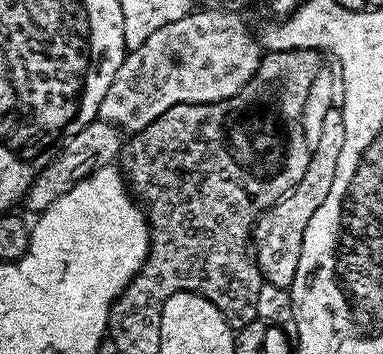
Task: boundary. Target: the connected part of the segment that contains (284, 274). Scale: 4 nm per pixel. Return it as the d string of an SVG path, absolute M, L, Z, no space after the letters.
M333 106L325 114L325 123L321 126L321 138L312 147L309 166L301 182L293 190L280 198L276 204L259 217L253 229L253 259L259 266L259 273L266 283L290 289L297 274L297 261L301 259L301 242L305 242L305 226L309 218L320 208L321 202L333 186L333 174L337 174L337 162L341 159L341 149L345 143L345 118L342 107Z

